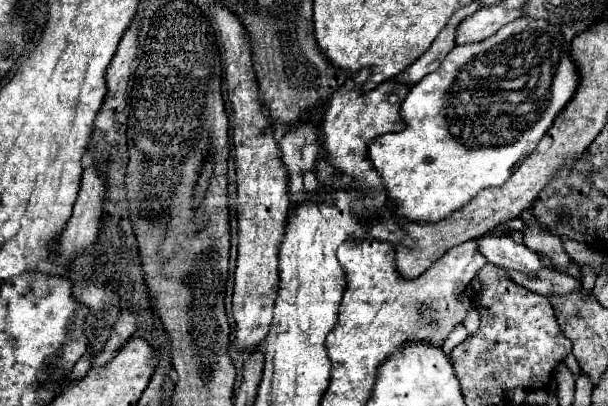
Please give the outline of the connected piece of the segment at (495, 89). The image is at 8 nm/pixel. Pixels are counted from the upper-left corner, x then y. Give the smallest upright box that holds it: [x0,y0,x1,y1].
[370,18,580,222]

